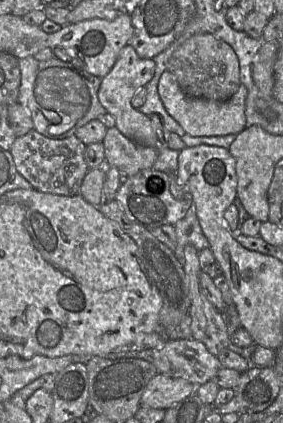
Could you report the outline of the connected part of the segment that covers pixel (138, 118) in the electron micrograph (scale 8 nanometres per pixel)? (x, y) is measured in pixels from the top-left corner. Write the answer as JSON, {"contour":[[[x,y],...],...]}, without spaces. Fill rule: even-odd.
{"contour":[[[127,44],[122,48],[119,56],[110,70],[102,78],[98,91],[98,99],[107,113],[115,119],[115,127],[128,139],[148,147],[159,146],[159,141],[151,123],[150,117],[139,112],[132,106],[132,98],[135,93],[153,78],[155,73],[155,62],[153,59],[143,59],[138,56],[135,49]]]}

